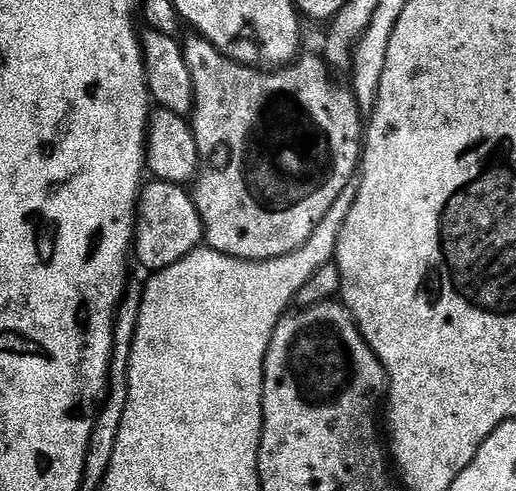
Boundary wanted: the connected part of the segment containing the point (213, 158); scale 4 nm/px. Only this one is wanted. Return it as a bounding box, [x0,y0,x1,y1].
[184,37,364,262]

